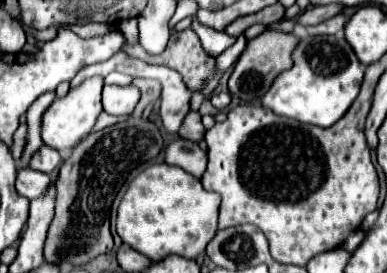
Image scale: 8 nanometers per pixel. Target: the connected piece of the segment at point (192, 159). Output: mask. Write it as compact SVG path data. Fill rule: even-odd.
M176 140L166 146L166 164L176 164L188 174L200 178L206 170L206 152L196 142Z

